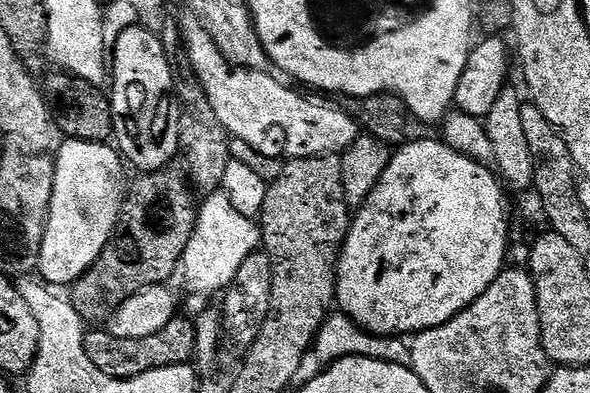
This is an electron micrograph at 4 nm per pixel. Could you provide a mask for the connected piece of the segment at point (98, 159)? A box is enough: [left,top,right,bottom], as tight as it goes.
[37,138,127,288]

